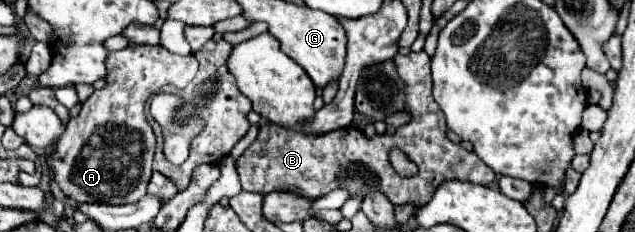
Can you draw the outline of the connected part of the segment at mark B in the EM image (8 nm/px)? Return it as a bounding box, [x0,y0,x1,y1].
[236,51,496,207]

